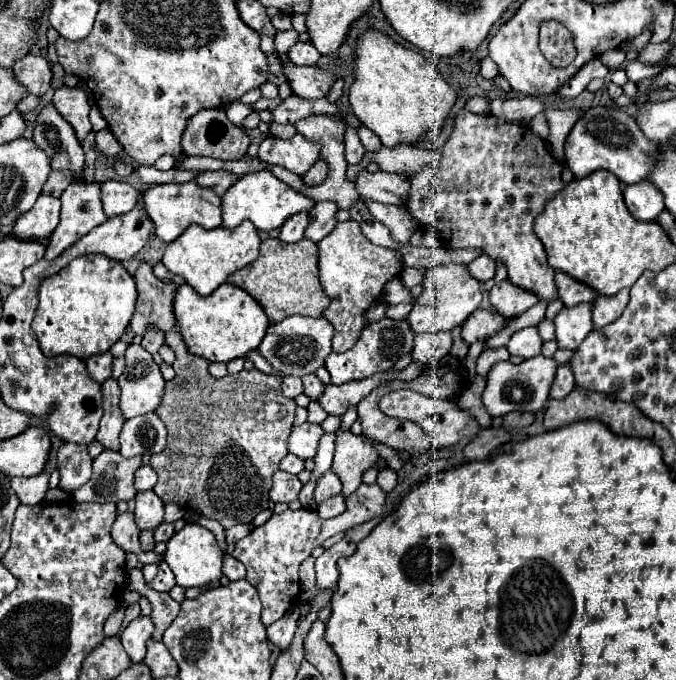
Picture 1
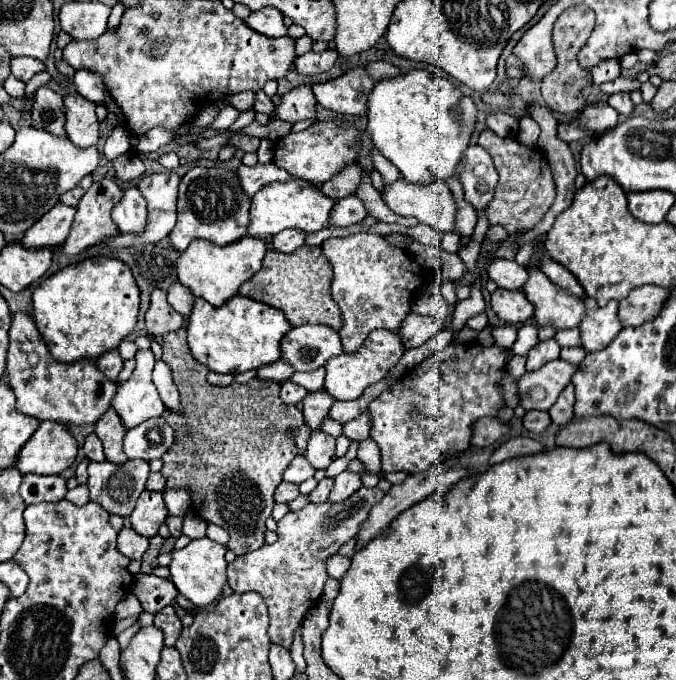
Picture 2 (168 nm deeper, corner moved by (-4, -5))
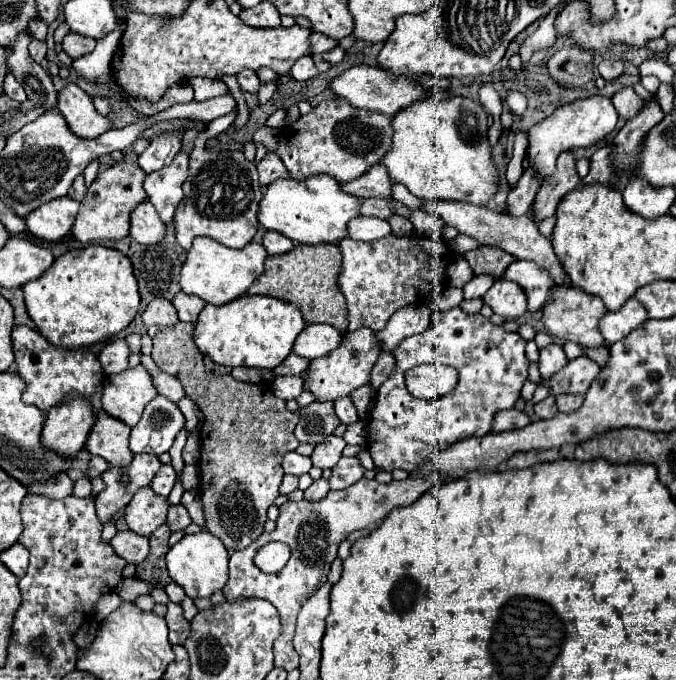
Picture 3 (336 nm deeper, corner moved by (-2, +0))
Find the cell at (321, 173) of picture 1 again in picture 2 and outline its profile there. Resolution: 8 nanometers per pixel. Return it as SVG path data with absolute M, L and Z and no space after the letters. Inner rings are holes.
M359 165L345 167L339 175L335 175L331 181L321 185L321 191L331 199L345 199L349 195L355 195L363 179L363 169Z

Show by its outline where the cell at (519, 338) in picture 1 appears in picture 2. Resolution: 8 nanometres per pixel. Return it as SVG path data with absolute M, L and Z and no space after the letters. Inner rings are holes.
M555 339L541 341L527 355L527 371L537 371L539 367L543 367L543 363L559 359L559 351L561 351L561 347L559 347L559 343Z

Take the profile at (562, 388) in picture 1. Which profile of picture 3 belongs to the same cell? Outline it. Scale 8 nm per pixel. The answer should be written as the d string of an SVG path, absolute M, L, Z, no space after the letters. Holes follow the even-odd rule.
M561 394L561 396L557 396L559 412L575 412L581 404L583 404L581 394Z

